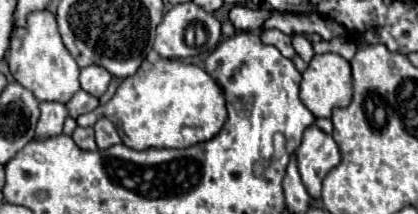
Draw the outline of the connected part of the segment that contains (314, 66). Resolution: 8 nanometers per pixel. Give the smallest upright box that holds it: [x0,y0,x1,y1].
[299,52,353,118]

